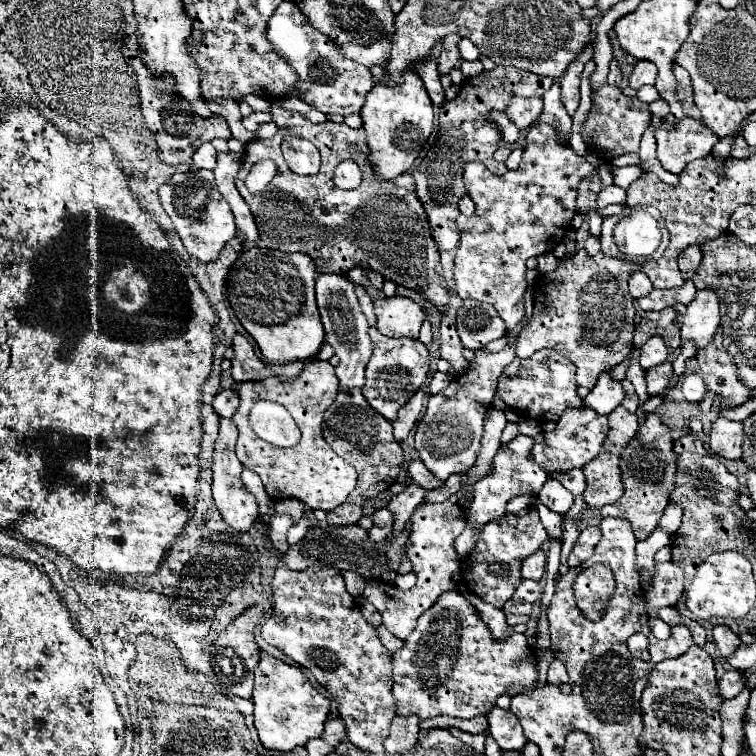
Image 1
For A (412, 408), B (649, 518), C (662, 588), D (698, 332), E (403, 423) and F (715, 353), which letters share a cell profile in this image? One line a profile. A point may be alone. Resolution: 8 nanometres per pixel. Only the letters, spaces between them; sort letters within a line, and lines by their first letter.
A E
B
C
D
F

